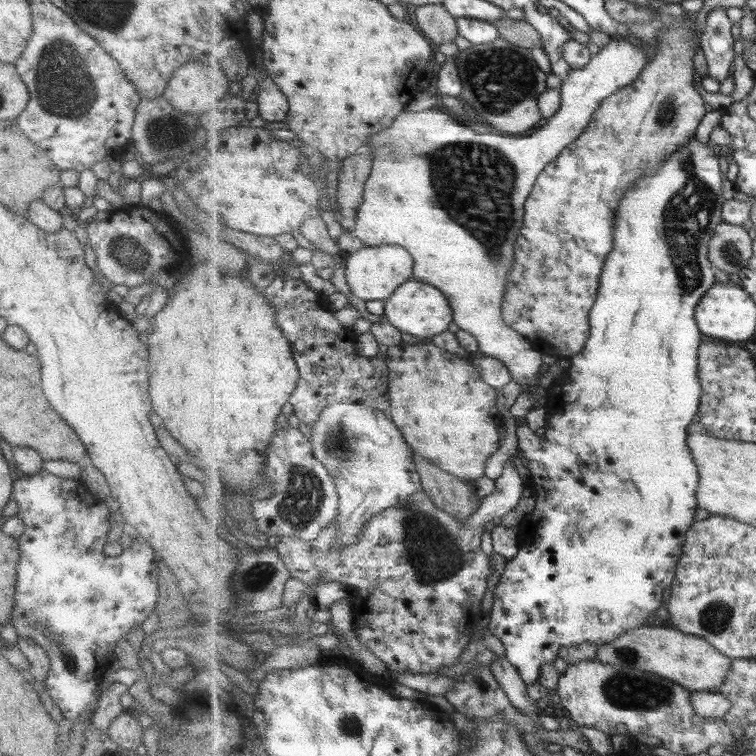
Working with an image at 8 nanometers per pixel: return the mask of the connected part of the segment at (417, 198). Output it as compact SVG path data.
M611 38L584 67L572 69L569 78L561 84L561 111L530 135L511 136L491 130L477 133L466 122L436 106L421 112L403 112L391 128L374 134L367 144L374 154L374 165L365 185L352 233L367 247L399 245L412 253L415 260L413 278L441 289L452 304L454 323L476 336L481 353L501 359L512 372L512 380L522 384L523 391L510 408L511 416L515 418L531 412L533 394L529 393L527 385L539 386L546 368L542 352L506 323L501 306L505 298L503 290L507 284L507 274L515 258L515 242L523 226L525 202L532 195L545 167L584 134L601 103L617 91L632 87L640 78L648 63L647 52L643 48L639 43L633 44L625 38Z

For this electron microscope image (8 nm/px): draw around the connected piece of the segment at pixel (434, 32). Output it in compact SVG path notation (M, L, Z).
M442 4L424 5L415 8L416 24L435 45L456 43L460 35L457 19Z

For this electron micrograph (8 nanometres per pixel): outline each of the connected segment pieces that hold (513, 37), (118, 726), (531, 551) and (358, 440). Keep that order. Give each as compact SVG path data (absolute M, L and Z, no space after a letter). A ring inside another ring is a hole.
M503 18L496 24L501 39L509 41L525 49L543 48L543 38L537 29L524 20L509 20Z
M127 710L113 717L106 733L108 738L121 749L135 750L139 744L142 744L141 725L136 718L129 715Z
M691 137L681 148L672 152L659 170L652 175L645 175L627 191L620 200L615 220L615 248L605 262L603 278L601 278L601 292L599 300L591 312L591 328L593 336L589 337L584 351L569 358L570 366L565 371L569 382L563 386L563 395L557 404L553 404L555 414L553 420L547 422L547 434L541 438L531 431L526 422L520 421L517 425L517 448L529 459L527 469L533 482L533 490L537 495L537 506L529 515L523 515L519 526L518 537L520 551L515 558L507 561L504 572L499 579L494 592L494 605L491 608L488 630L492 632L505 648L506 657L517 667L519 674L531 686L540 679L541 667L546 662L551 662L558 657L561 647L583 644L585 641L593 644L610 643L622 632L630 628L642 627L647 624L649 616L657 608L664 606L664 588L672 586L676 577L676 570L680 556L683 554L683 545L689 528L695 524L695 513L698 510L697 490L700 486L700 473L693 457L692 449L688 445L689 425L697 421L700 411L704 386L700 379L700 346L706 340L704 332L696 321L696 308L707 291L712 290L715 281L715 270L709 261L709 243L715 234L716 228L724 222L723 172L719 166L718 151L709 142L699 142ZM605 478L611 480L611 490L605 488Z
M332 404L311 426L311 440L317 460L322 462L336 480L337 493L340 497L340 510L336 519L339 525L336 546L355 544L365 533L373 516L381 514L392 506L407 505L407 501L413 495L424 490L421 474L417 471L417 465L413 459L413 449L400 428L397 428L390 419L389 413L379 412L376 408L361 406L361 404Z

